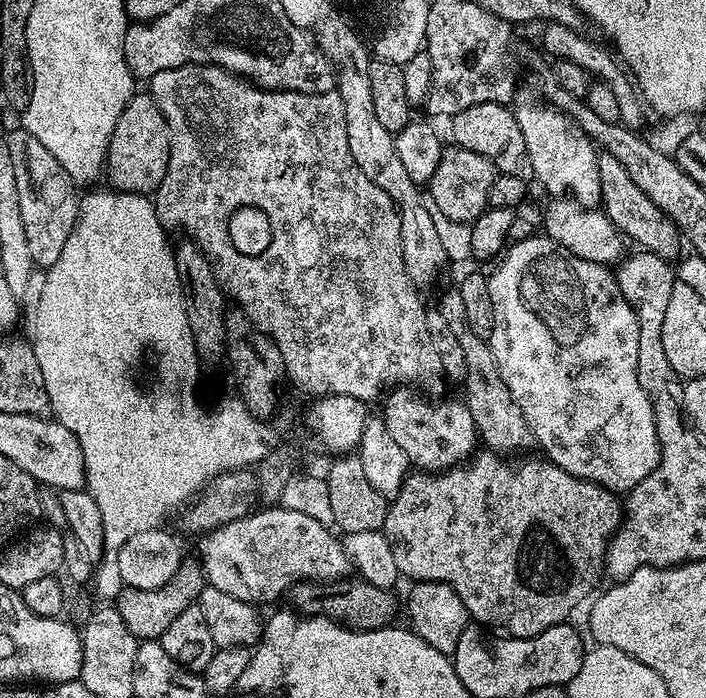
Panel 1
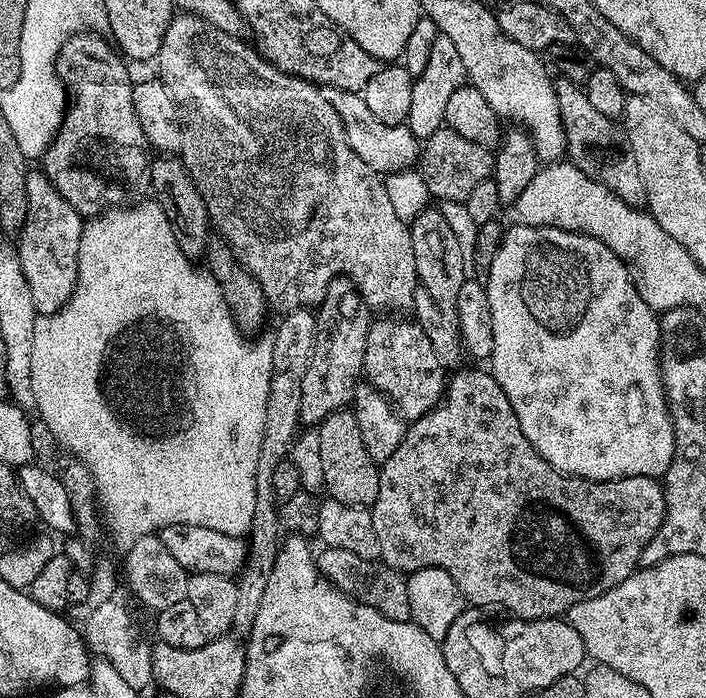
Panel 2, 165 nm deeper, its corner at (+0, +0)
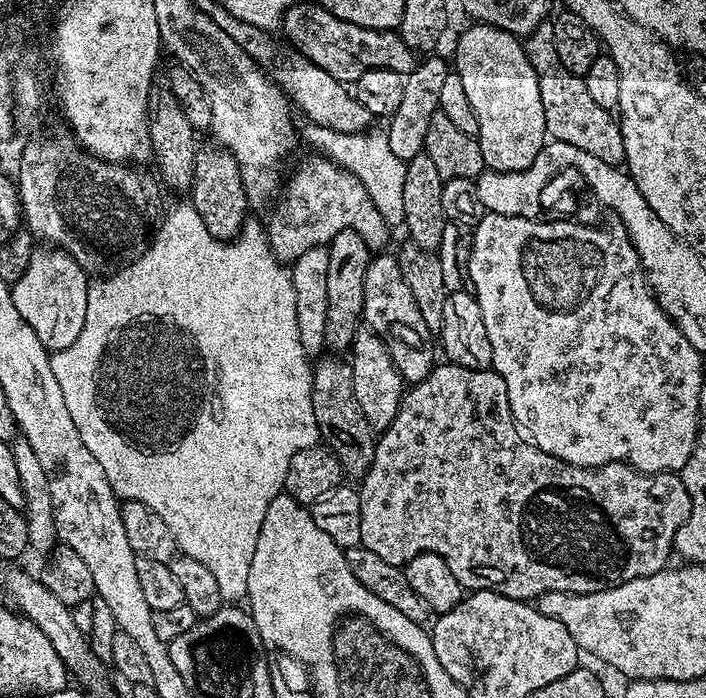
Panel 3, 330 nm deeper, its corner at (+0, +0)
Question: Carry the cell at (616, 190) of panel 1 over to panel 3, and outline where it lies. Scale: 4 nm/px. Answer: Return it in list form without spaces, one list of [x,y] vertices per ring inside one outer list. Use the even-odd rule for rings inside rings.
[[[545,22],[523,41],[526,58],[530,58],[530,66],[534,66],[538,74],[538,90],[542,94],[542,110],[546,110],[548,136],[558,142],[570,142],[570,146],[578,146],[578,150],[586,150],[607,164],[623,165],[624,143],[617,117],[592,101],[582,76],[576,76],[562,66],[562,58],[558,58],[558,50],[554,50],[553,34],[552,23]]]

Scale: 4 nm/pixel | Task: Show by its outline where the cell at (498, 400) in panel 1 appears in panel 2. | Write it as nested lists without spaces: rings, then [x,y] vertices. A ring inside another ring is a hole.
[[[429,206],[410,221],[410,246],[414,246],[414,270],[419,287],[434,298],[434,306],[438,306],[442,314],[455,317],[458,290],[462,290],[466,278],[466,262],[462,258],[462,246],[458,246],[458,238],[454,238],[454,230],[450,230],[446,218],[442,218],[439,207]]]

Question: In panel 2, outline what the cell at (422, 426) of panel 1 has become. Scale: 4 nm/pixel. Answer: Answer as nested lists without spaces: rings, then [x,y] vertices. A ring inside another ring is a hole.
[[[388,314],[385,320],[373,319],[368,325],[364,371],[367,383],[373,384],[392,401],[405,421],[425,416],[440,403],[446,387],[446,367],[438,362],[430,341],[416,320]]]

